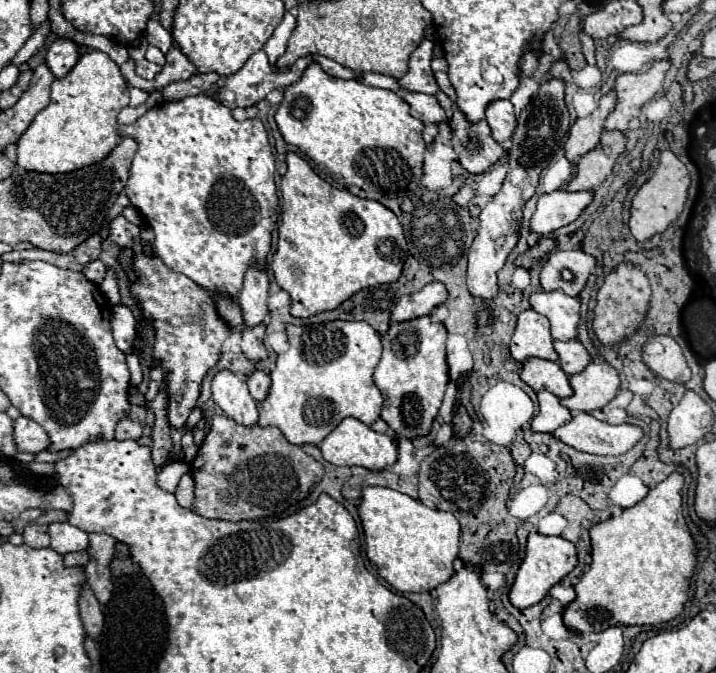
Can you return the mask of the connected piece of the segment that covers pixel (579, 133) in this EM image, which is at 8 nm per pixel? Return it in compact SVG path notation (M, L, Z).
M606 93L600 97L598 109L594 113L590 113L588 117L576 119L576 123L570 127L568 141L564 145L566 157L570 161L580 159L582 155L586 155L588 151L592 151L600 145L600 137L604 133L604 121L612 113L614 107L616 107L616 95Z

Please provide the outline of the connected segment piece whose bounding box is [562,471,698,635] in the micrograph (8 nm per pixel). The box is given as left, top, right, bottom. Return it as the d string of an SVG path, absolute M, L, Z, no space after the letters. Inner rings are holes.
M674 471L634 507L592 525L592 565L574 587L576 599L562 613L566 627L590 635L612 625L658 625L682 613L698 553L682 515L682 485L682 473Z

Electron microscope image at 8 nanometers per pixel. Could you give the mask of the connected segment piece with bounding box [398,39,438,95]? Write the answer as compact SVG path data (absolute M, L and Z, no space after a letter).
M424 39L416 51L412 53L412 63L408 73L398 79L398 85L406 91L414 91L414 93L428 93L428 95L436 95L438 91L438 83L434 79L434 73L430 69L430 59L432 59L432 51L434 51L434 41Z

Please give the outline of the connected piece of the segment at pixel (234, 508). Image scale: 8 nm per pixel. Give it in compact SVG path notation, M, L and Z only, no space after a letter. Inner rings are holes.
M228 417L210 419L210 431L192 461L194 511L208 519L262 519L294 509L324 475L324 465L288 443L276 427L244 429Z

